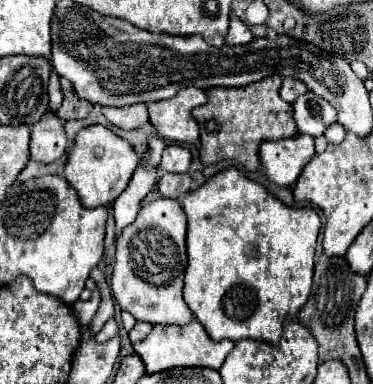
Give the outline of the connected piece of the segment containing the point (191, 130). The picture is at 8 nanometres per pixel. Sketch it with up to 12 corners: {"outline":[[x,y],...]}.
{"outline":[[183,89],[149,103],[161,137],[195,143],[199,125],[191,109],[207,103],[207,91]]}

